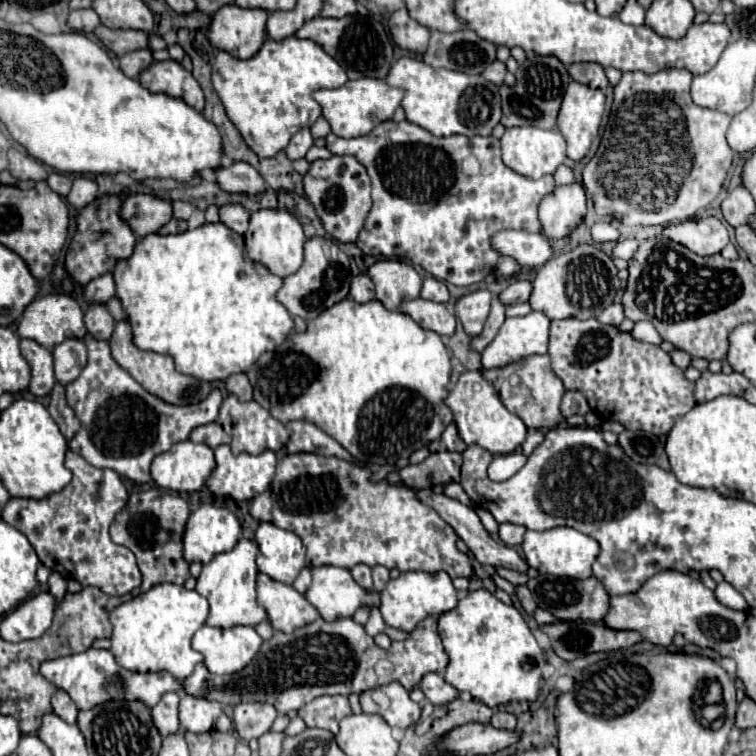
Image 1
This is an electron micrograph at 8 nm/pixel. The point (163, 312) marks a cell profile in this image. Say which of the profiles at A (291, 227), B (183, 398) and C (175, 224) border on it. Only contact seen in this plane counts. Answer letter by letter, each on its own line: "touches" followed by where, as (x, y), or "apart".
A: touches (258, 262)
B: touches (163, 353)
C: touches (172, 233)

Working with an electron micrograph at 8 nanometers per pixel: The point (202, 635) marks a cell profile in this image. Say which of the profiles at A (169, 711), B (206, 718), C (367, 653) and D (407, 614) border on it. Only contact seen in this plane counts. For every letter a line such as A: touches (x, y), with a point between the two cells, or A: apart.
A: apart
B: apart
C: touches (235, 671)
D: apart

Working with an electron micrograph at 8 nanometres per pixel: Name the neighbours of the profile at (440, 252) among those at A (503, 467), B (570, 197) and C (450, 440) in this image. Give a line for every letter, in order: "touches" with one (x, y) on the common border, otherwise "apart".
A: apart
B: touches (537, 210)
C: apart

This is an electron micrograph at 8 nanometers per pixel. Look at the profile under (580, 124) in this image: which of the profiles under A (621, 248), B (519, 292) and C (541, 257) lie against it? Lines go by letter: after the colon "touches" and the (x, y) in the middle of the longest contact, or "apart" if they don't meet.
A: apart
B: apart
C: apart

